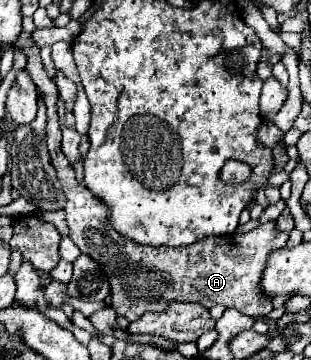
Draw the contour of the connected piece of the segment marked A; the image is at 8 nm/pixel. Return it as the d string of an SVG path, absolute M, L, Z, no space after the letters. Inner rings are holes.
M21 32L17 46L21 46L29 58L27 72L43 92L47 100L47 148L51 162L57 170L57 178L65 194L65 214L69 226L69 238L79 246L83 254L93 258L109 278L111 286L111 306L117 314L125 316L129 322L139 320L145 312L163 312L171 302L197 302L205 308L215 304L227 304L237 308L245 316L265 316L273 310L271 298L261 292L261 278L267 266L269 254L285 246L289 234L277 232L275 220L259 224L245 234L227 234L227 236L207 236L195 244L183 248L171 246L149 246L135 242L119 234L111 224L107 224L107 206L91 196L91 192L77 182L73 168L67 164L61 152L61 128L57 122L57 86L49 80L37 46L31 42L29 32Z

